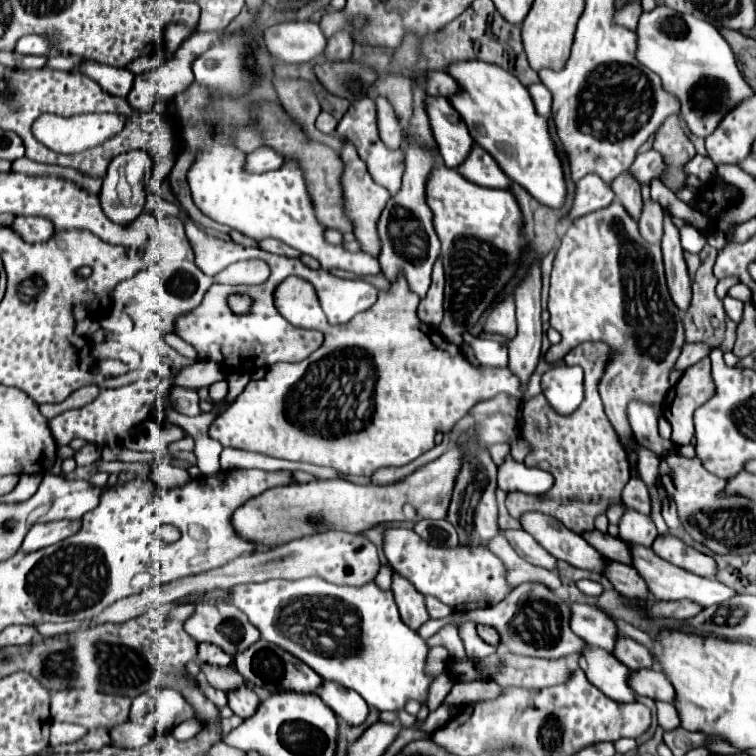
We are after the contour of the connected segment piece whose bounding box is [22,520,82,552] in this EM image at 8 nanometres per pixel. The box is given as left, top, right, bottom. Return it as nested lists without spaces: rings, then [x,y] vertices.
[[[54,520],[52,524],[34,524],[24,538],[24,552],[34,552],[44,546],[52,546],[80,530],[80,520]]]

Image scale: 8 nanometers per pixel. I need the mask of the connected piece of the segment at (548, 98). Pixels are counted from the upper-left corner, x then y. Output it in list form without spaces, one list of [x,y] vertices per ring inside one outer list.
[[[530,84],[528,86],[528,92],[534,100],[534,106],[536,106],[536,112],[540,116],[550,116],[550,106],[552,106],[552,94],[548,92],[548,88],[544,84]]]

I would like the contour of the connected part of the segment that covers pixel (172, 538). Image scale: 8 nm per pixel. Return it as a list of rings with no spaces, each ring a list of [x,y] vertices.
[[[162,526],[156,530],[156,536],[166,543],[173,543],[180,538],[181,534],[174,526]]]

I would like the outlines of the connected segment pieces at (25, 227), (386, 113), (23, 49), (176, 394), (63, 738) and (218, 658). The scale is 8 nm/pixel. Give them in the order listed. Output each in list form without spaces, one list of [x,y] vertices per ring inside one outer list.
[[[18,216],[12,228],[26,240],[26,242],[42,242],[48,240],[54,232],[48,220],[40,220],[40,216]]]
[[[378,98],[376,110],[378,110],[378,136],[386,144],[386,148],[396,150],[396,136],[400,136],[400,126],[390,102],[386,98]]]
[[[24,36],[16,42],[16,52],[20,54],[44,54],[52,56],[54,52],[50,50],[50,42],[46,36]]]
[[[174,386],[170,390],[170,402],[172,402],[172,408],[180,414],[186,414],[186,416],[198,416],[200,414],[200,408],[198,408],[200,400],[198,400],[198,394],[194,390]]]
[[[52,722],[52,732],[50,732],[50,744],[70,744],[74,740],[80,740],[80,736],[86,734],[86,728],[78,724],[68,724],[68,722]]]
[[[198,644],[198,660],[200,662],[208,662],[208,664],[216,664],[216,666],[230,666],[232,664],[232,656],[228,656],[224,650],[216,648],[214,644]]]

